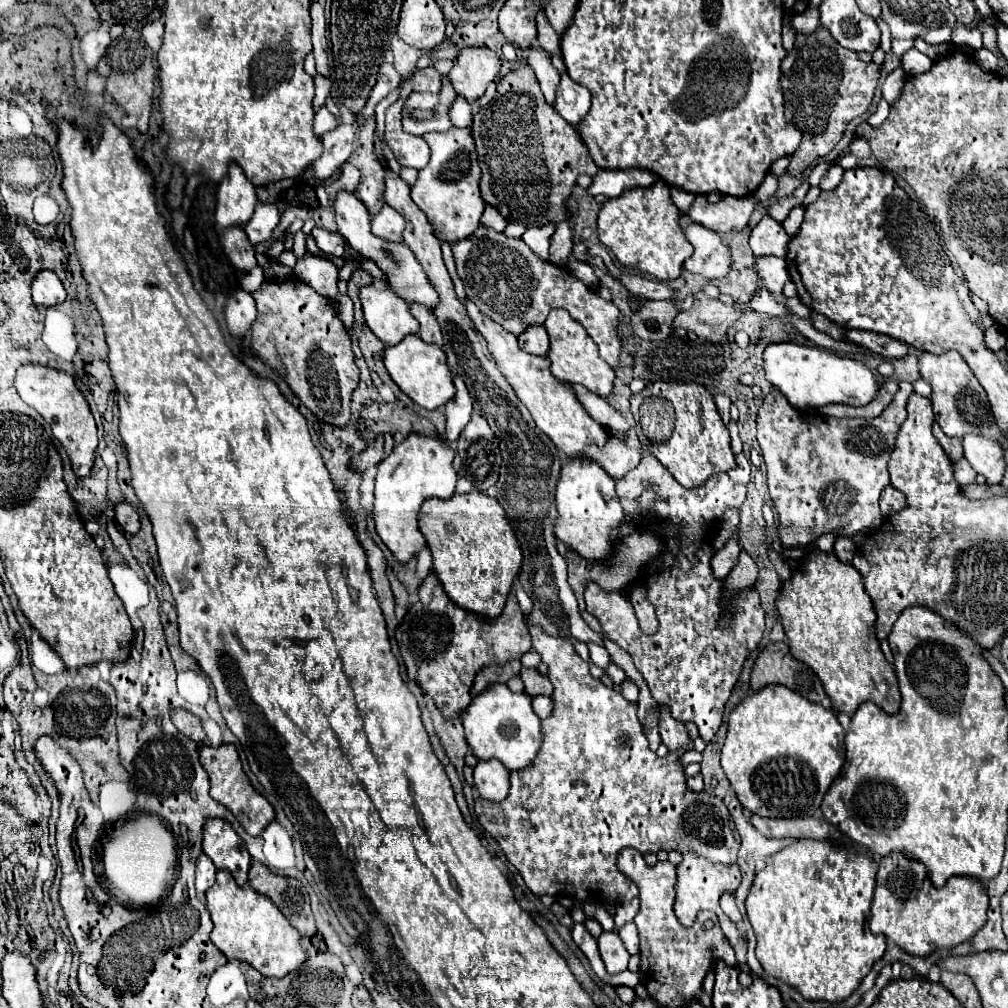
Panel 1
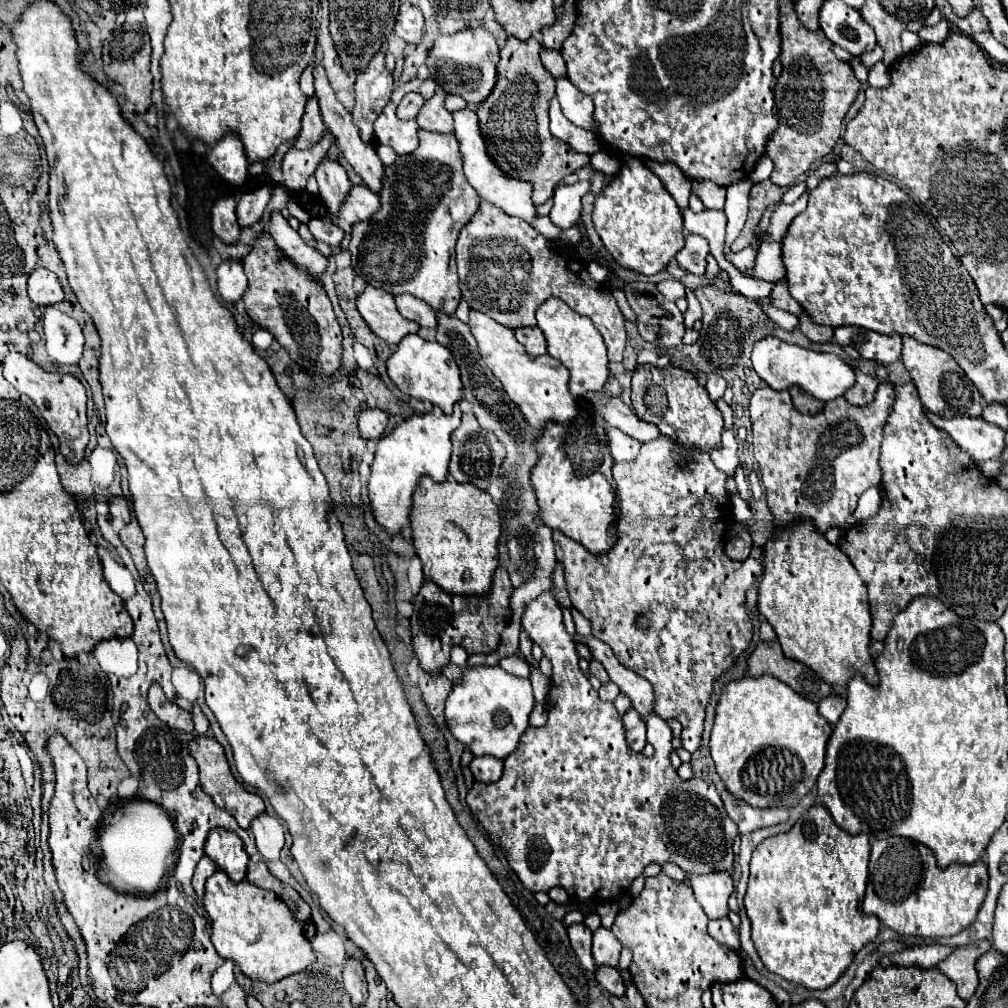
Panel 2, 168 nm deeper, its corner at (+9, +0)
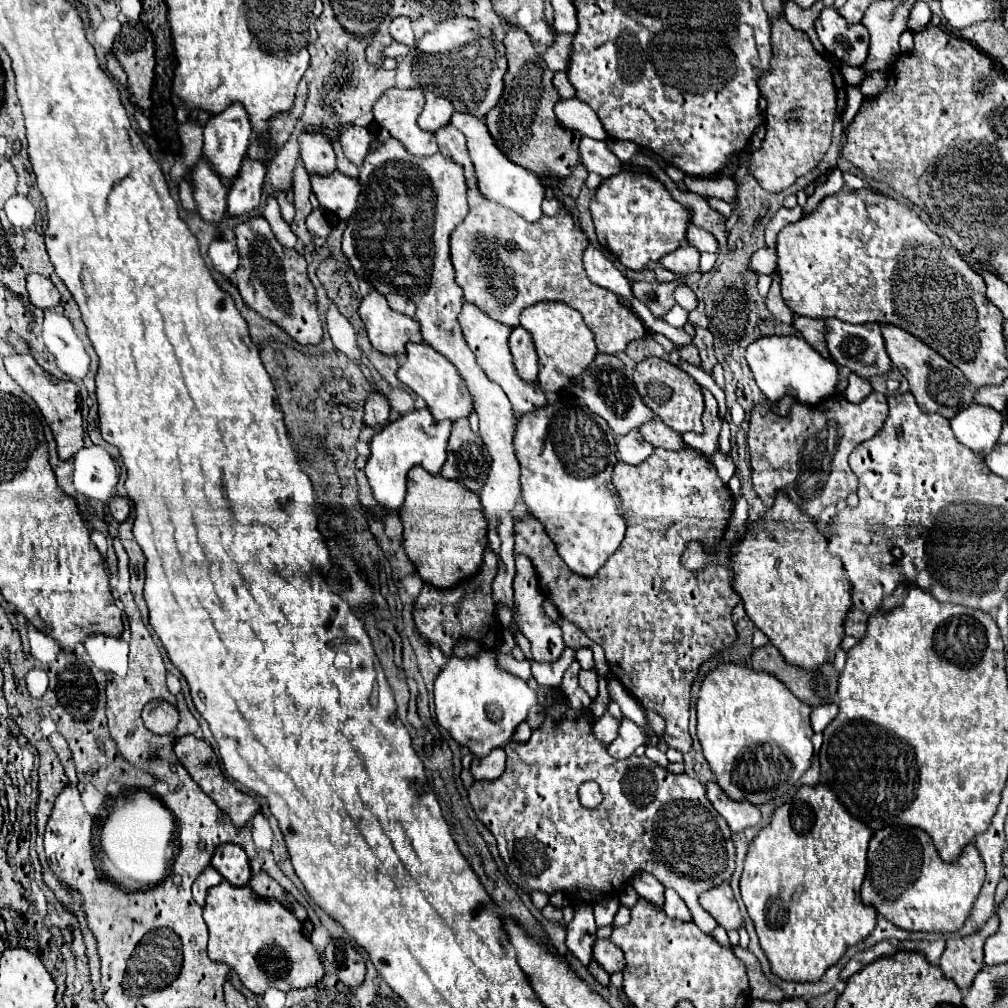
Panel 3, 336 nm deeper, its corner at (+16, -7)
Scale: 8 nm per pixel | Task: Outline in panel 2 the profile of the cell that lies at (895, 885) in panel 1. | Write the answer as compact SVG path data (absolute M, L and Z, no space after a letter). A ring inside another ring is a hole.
M907 839L875 841L871 845L863 913L875 915L885 927L903 937L951 937L977 919L977 911L987 893L987 881L989 875L983 861L939 869L927 847L919 847Z

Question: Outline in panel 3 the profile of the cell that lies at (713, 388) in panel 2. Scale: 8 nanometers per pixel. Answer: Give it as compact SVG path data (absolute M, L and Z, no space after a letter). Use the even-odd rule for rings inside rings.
M694 326L696 334L692 338L692 344L700 350L700 358L704 362L704 370L707 374L710 374L710 370L716 365L716 357L714 353L714 336L710 330L706 328L700 328L700 326Z

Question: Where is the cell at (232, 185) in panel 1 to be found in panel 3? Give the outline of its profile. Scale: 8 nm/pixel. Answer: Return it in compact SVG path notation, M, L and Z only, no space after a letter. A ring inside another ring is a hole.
M234 102L220 114L210 116L210 120L204 126L204 158L210 162L210 166L222 176L222 178L234 178L240 170L240 162L246 156L250 138L252 138L252 126L248 120L248 112L240 102Z

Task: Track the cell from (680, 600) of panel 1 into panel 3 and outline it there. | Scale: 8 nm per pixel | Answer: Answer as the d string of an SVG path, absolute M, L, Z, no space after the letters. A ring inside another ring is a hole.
M656 448L656 452L638 466L618 462L612 470L612 484L622 502L626 536L620 548L610 556L610 560L606 560L596 576L586 578L568 570L564 560L556 554L554 542L532 514L514 522L514 554L522 554L532 560L544 596L554 602L562 618L576 624L594 644L604 648L612 676L628 686L628 690L644 708L654 710L664 718L666 728L660 740L666 742L668 748L688 752L692 746L692 738L688 734L690 688L698 674L698 666L736 640L730 614L732 608L740 602L740 596L732 590L730 568L710 564L700 572L690 572L680 566L680 556L686 548L686 542L690 540L702 540L706 544L720 540L732 516L734 496L730 488L718 478L714 466L692 448L680 452Z

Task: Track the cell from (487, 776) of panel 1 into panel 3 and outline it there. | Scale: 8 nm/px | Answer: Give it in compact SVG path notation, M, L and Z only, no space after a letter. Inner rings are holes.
M496 748L484 758L474 758L470 772L476 780L494 780L504 772L504 768L506 768L504 748Z

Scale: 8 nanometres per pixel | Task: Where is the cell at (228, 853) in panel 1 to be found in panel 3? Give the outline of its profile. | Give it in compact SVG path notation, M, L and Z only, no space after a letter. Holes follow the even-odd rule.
M238 844L218 846L212 858L212 866L234 886L246 886L252 878L248 856Z

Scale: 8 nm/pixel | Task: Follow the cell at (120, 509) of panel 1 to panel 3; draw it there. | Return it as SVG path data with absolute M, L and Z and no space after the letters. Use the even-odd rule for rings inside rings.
M112 496L108 500L108 508L110 508L110 512L114 514L114 518L118 522L124 522L128 518L128 514L130 514L130 500L122 498L122 496Z

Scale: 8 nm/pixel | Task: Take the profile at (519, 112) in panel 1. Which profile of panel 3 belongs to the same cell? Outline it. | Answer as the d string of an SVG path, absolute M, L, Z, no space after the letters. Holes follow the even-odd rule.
M512 26L504 38L506 56L508 56L508 74L504 76L504 96L500 106L490 110L486 116L486 126L496 140L496 146L518 162L520 166L528 168L536 176L556 174L558 178L566 178L580 160L578 142L580 134L572 130L564 130L554 114L554 104L560 100L558 90L552 84L554 72L566 72L568 60L572 54L572 38L570 34L558 34L552 48L546 48L544 60L532 46L532 40L516 26Z

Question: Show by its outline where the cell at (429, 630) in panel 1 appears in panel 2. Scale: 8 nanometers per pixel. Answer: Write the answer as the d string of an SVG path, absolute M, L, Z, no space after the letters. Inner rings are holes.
M499 567L493 577L493 587L487 597L455 597L439 589L433 581L425 581L417 597L413 597L411 623L411 647L419 659L425 673L441 673L451 661L451 649L463 647L467 655L483 653L489 655L499 647L501 631L511 619L509 599L513 595L513 585L505 567Z

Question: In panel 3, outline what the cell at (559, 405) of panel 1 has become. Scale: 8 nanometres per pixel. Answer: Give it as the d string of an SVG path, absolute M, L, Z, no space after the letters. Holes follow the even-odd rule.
M464 302L462 304L462 310L458 314L458 324L462 328L462 334L466 338L466 344L470 346L470 350L476 354L476 362L478 366L486 372L486 376L496 382L508 396L508 400L512 402L512 408L514 412L520 416L520 414L526 414L526 412L532 412L540 406L546 404L546 398L544 398L544 392L538 384L528 384L524 382L518 374L516 374L516 368L512 364L512 354L508 350L508 326L502 324L502 322L496 322L494 318L490 318L486 312L482 312L480 308L476 308L474 304L470 302Z

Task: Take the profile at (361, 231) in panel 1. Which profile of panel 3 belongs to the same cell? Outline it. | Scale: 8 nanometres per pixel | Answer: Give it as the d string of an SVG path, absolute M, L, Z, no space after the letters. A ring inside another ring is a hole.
M304 130L298 136L300 156L308 172L328 174L336 168L336 156L330 140L320 130Z

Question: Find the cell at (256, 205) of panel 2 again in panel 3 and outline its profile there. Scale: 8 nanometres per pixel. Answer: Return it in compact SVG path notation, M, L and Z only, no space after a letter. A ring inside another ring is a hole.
M244 158L240 174L232 178L228 190L228 212L232 216L246 214L260 204L262 196L262 182L264 182L266 166L258 160Z

